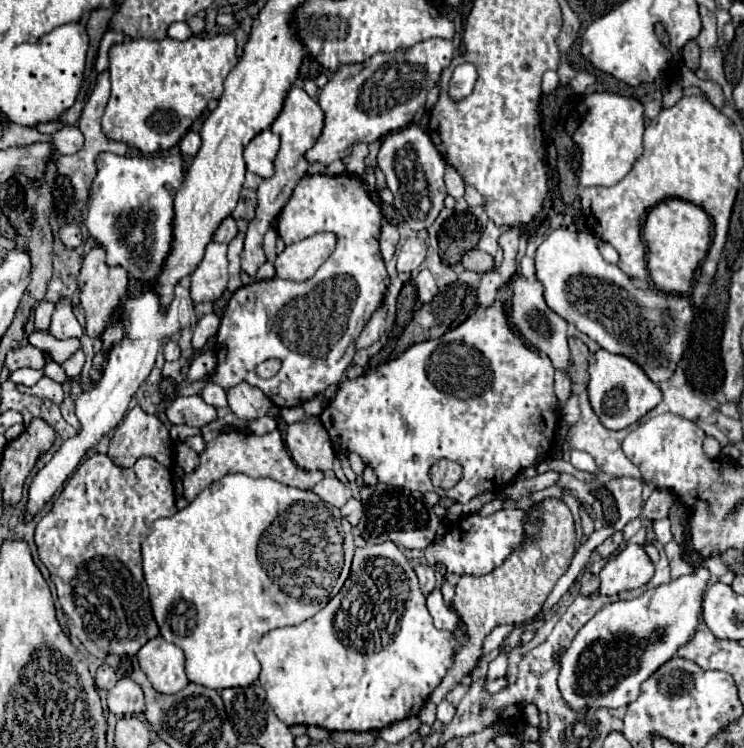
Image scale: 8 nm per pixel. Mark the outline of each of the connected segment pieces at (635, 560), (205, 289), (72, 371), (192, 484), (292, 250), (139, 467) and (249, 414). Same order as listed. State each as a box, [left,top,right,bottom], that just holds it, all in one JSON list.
[[600,544,654,596],[190,242,228,304],[62,350,84,378],[182,430,324,502],[274,232,336,282],[34,452,176,658],[228,382,272,420]]

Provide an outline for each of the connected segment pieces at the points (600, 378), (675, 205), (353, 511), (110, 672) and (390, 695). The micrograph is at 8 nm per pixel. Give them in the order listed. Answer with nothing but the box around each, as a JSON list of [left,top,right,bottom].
[[588,348,662,430],[644,198,712,294],[342,498,364,526],[96,664,118,690],[256,540,456,732]]

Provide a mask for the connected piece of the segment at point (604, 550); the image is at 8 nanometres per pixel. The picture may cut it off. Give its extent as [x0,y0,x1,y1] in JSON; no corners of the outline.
[596,532,624,558]

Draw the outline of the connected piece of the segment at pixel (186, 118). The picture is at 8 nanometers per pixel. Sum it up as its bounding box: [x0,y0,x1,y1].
[102,34,236,156]

